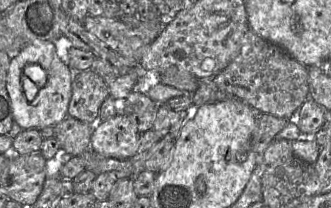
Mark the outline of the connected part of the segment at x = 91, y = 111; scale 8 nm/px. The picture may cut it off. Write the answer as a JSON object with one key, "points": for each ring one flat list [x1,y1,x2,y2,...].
{"points":[[74,72,68,116,90,124,98,118,100,107,108,96,108,83,96,72]]}

